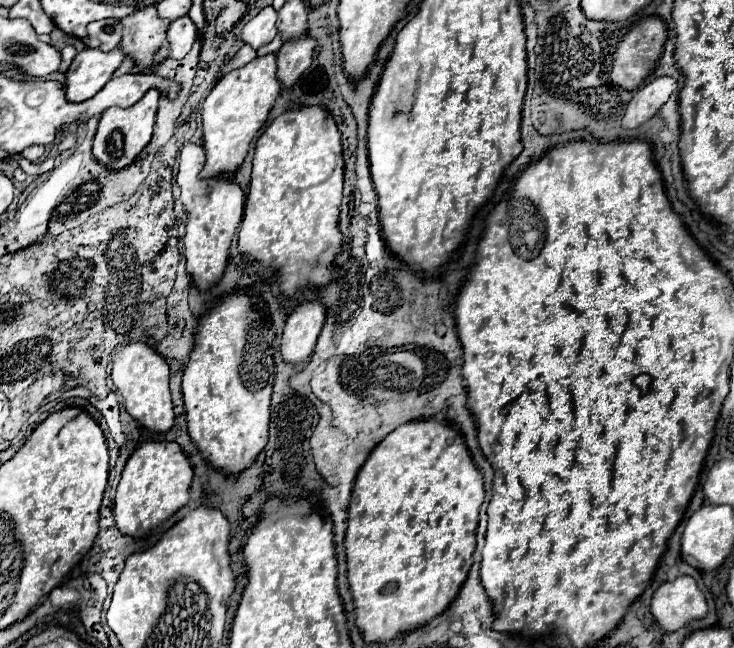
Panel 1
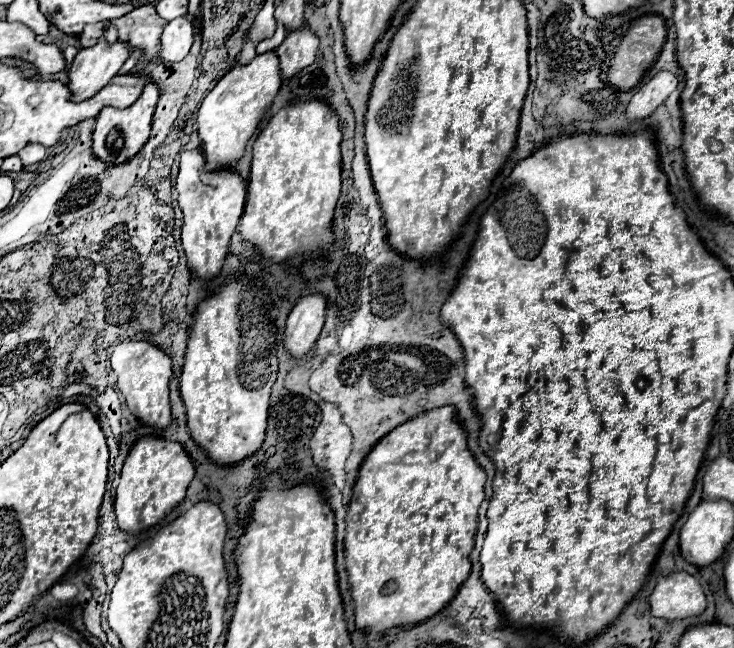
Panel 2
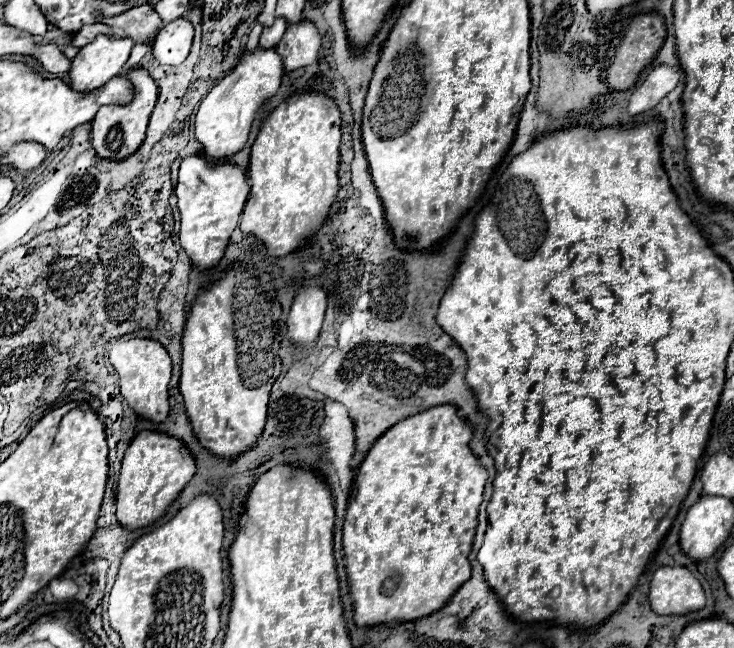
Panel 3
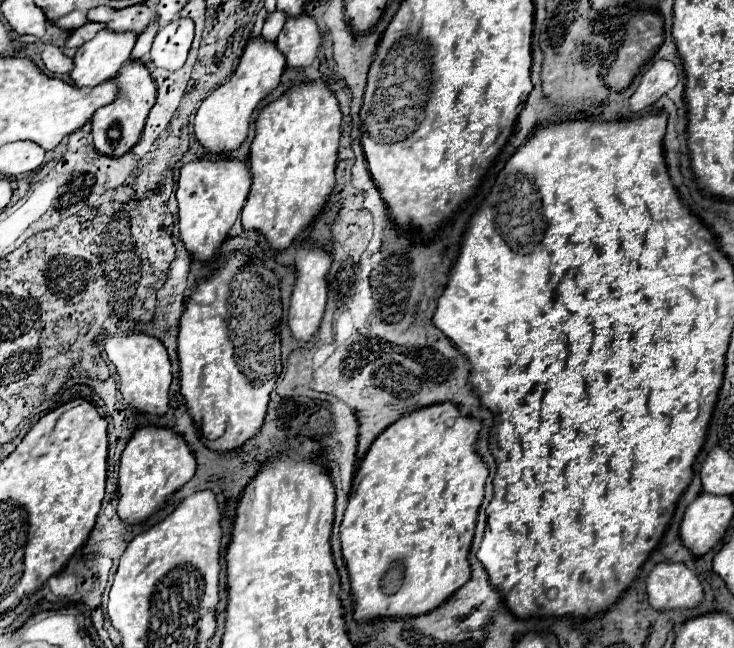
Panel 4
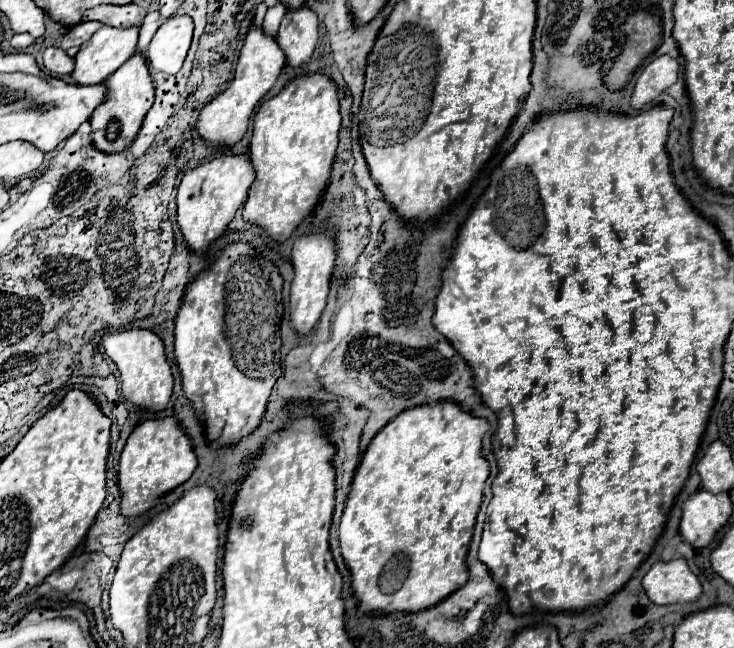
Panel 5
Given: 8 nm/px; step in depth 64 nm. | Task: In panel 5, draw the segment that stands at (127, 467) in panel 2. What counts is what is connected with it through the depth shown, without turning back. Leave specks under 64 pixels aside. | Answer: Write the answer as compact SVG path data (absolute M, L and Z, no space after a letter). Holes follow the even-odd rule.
M178 418L146 420L134 428L130 434L118 464L118 486L122 490L122 516L140 516L152 506L158 498L170 492L172 488L184 484L196 470L196 454L192 450L190 438L180 426Z

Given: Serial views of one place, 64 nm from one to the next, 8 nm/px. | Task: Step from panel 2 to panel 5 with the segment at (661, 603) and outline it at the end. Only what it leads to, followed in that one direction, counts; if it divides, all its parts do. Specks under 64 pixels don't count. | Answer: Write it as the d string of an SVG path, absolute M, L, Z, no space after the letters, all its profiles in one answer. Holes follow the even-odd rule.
M684 558L656 562L642 578L642 586L654 604L694 602L702 594L702 584Z

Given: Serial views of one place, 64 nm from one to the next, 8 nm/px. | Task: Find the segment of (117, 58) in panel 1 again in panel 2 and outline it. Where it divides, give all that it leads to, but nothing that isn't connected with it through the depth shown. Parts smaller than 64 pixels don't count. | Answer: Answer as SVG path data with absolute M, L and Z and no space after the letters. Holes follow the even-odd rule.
M98 40L98 44L82 48L68 68L72 98L76 102L92 98L118 74L128 56L130 46L126 42L108 44L106 40Z

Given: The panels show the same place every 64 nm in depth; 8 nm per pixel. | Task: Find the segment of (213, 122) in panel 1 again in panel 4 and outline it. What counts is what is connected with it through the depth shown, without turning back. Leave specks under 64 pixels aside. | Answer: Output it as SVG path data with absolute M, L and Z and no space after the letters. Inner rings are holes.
M262 36L248 40L232 78L220 88L216 88L196 112L194 132L198 142L204 148L208 148L212 154L236 150L248 136L252 112L256 110L260 100L264 100L278 86L284 68L286 68L286 60L278 52L278 48L274 48L274 42L268 42Z

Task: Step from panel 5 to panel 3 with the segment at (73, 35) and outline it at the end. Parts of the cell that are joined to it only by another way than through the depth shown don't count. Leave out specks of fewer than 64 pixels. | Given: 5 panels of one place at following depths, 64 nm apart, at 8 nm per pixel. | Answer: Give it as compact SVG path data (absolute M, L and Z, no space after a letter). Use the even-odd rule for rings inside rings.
M96 22L96 24L86 24L86 26L82 26L82 28L74 34L72 46L82 48L82 46L90 44L98 34L108 34L108 36L112 36L112 28L106 26L106 24L100 24L100 22Z

